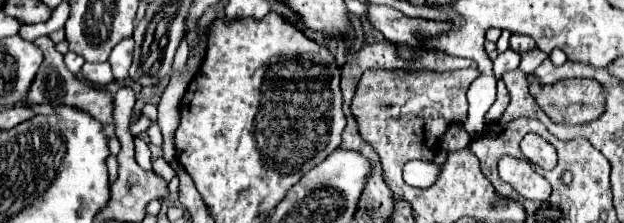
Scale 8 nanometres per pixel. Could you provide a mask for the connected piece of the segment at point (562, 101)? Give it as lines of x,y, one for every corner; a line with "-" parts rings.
530,74
528,80
530,80
530,90
534,94
534,100
558,124
584,124
598,118
604,112
604,90
596,80
566,78
566,80
554,82
552,86
540,86
534,74

